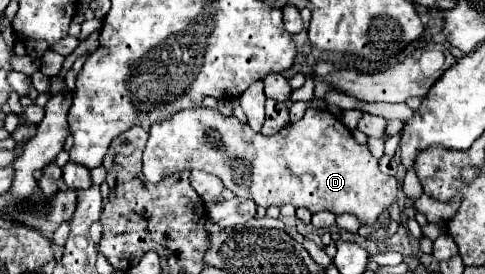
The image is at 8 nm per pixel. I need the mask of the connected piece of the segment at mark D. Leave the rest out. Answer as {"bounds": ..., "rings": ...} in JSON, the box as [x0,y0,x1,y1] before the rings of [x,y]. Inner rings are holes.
{"bounds":[143,108,399,226],"rings":[[[191,108],[181,110],[173,118],[157,122],[149,130],[149,142],[143,152],[143,174],[149,182],[159,182],[177,170],[203,170],[215,174],[223,180],[225,188],[233,194],[251,198],[257,206],[283,206],[291,204],[295,208],[307,208],[311,214],[317,212],[333,212],[337,214],[353,214],[361,224],[371,226],[377,218],[387,212],[399,194],[399,182],[395,176],[383,174],[379,170],[377,158],[371,156],[367,146],[357,144],[351,136],[351,130],[345,124],[329,114],[329,110],[309,108],[305,116],[285,126],[273,136],[263,136],[255,132],[247,122],[239,122],[235,116],[223,116],[217,108]]]}

